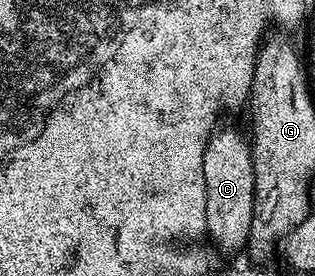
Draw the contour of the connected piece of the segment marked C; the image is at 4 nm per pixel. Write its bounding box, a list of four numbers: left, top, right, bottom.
[203,128,255,252]

